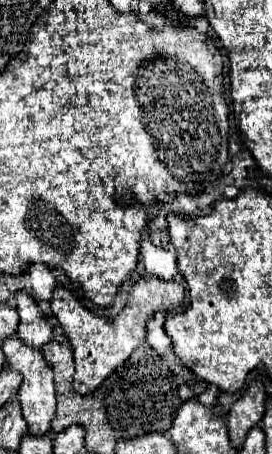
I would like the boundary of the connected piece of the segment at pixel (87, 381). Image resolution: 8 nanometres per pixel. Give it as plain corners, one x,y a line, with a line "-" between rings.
142,273
140,279
132,285
126,307
114,319
106,319
86,309
84,303
76,299
66,287
56,285
50,299
50,307
56,319
60,321
60,325
64,327
64,333
68,335
74,349
74,359
76,359
74,391
80,395
92,393
144,341
148,317
154,315
156,311
174,309
182,305
182,301
184,301
184,287
180,283
164,281
164,279
158,279
156,275

